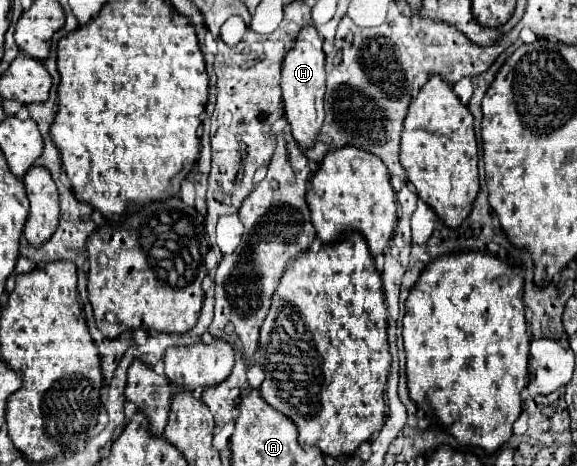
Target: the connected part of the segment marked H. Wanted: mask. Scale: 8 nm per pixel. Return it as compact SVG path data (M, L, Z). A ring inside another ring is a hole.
M315 26L301 28L295 38L293 48L285 54L281 66L281 88L285 114L291 124L291 132L301 148L309 148L315 142L315 134L319 132L325 112L323 112L323 94L325 94L325 52L323 38L315 30Z

